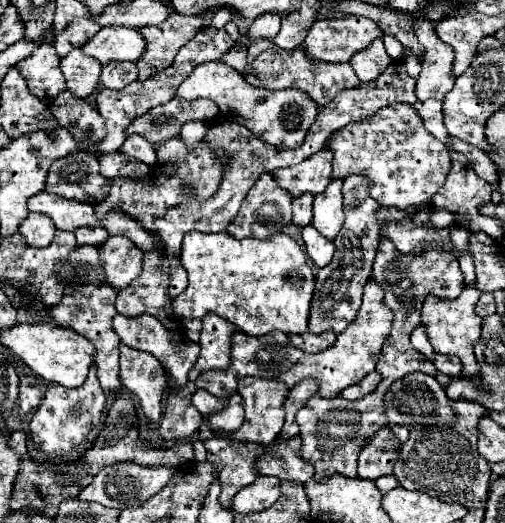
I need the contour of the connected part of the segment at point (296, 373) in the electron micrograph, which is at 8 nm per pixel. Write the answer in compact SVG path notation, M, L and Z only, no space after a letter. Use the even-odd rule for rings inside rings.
M369 280L367 286L365 286L363 304L361 304L355 320L347 326L345 332L341 332L337 336L337 342L331 348L327 348L325 352L305 354L303 360L299 360L289 372L279 376L277 380L287 384L287 388L293 388L301 380L311 378L311 380L317 382L317 388L319 388L317 394L329 396L329 398L339 396L339 392L343 388L363 380L363 376L367 376L369 372L375 370L375 364L379 360L383 342L385 342L385 338L389 336L389 330L391 330L393 316L391 316L391 310L381 304L381 300L383 300L383 290L373 280Z

